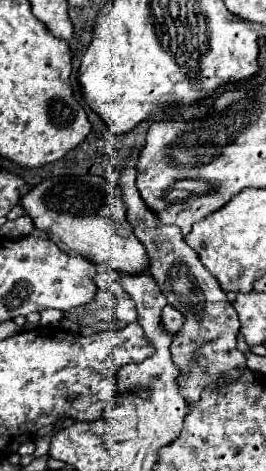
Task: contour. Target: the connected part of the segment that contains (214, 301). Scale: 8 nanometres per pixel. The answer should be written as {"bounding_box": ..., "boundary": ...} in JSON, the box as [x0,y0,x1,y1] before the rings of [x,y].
{"bounding_box":[118,150,246,402],"boundary":[[[134,150],[130,152],[130,156],[124,158],[118,176],[122,200],[126,202],[126,220],[134,228],[136,238],[146,248],[150,264],[148,272],[158,282],[168,302],[174,308],[178,308],[186,318],[184,328],[174,338],[172,360],[182,372],[182,376],[178,378],[182,386],[182,396],[186,398],[186,402],[196,402],[204,386],[212,382],[218,384],[218,378],[224,376],[236,378],[238,368],[246,366],[244,354],[236,348],[236,334],[240,330],[238,314],[228,302],[226,292],[222,292],[218,280],[202,266],[198,254],[186,244],[178,226],[158,222],[158,216],[142,202],[142,196],[138,194],[136,188],[136,164],[138,164],[138,152]]]}

